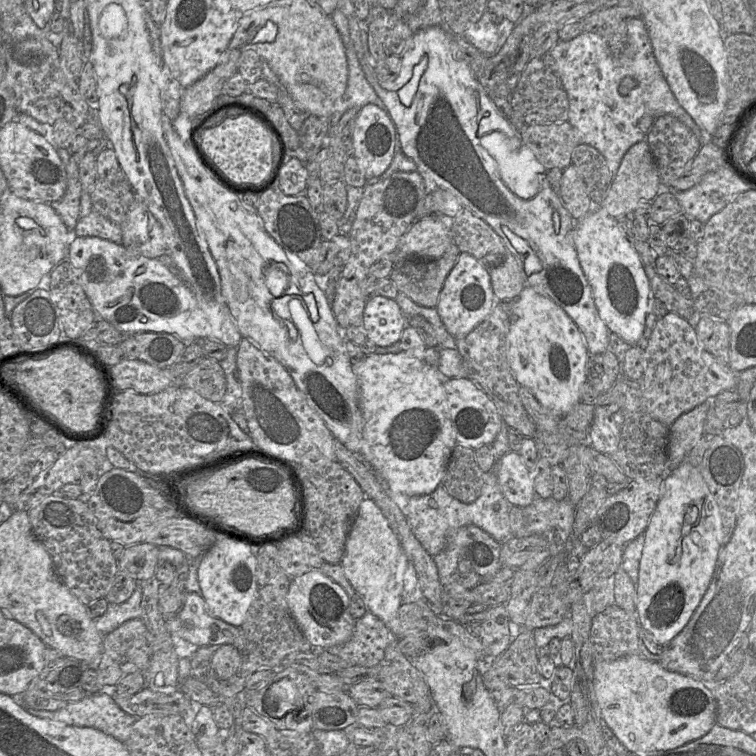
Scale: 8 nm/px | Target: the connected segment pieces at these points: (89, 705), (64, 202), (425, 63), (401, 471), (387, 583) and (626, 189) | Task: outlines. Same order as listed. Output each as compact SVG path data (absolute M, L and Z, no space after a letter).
M104 689L98 694L89 694L78 702L69 702L56 711L26 708L29 714L62 722L70 726L91 727L125 743L138 720L124 712L113 700L112 689Z
M57 148L58 155L64 165L67 186L64 195L50 205L57 212L68 230L73 230L80 218L82 185L79 176L79 163L67 148Z
M356 16L350 17L348 26L364 76L393 121L401 151L416 165L417 172L428 187L428 193L435 189L449 191L463 208L469 209L489 224L501 237L508 253L514 256L526 285L558 304L576 324L589 354L606 351L610 331L599 315L591 286L578 259L573 237L575 221L550 186L547 171L537 174L539 192L531 199L518 197L502 180L496 161L481 146L480 138L487 133L499 131L508 137L508 146L512 151L521 148L523 143L517 130L500 114L487 90L475 78L470 65L461 58L457 38L437 26L414 33L400 56L401 68L397 78L392 82L382 82L374 73L375 61L368 50L366 22L360 21Z
M406 352L365 355L361 362L352 367L358 382L358 400L362 415L362 459L383 479L388 490L393 494L409 497L432 493L441 485L452 451L457 444L455 431L447 413L444 382L448 378L437 368Z
M366 497L359 506L340 564L347 580L355 593L362 598L368 611L388 627L402 605L403 576L408 558L383 512L370 498Z
M643 140L635 143L625 153L617 174L611 182L607 196L600 207L611 217L619 217L627 213L633 213L641 203L652 203L663 189L670 188L662 185L650 147Z

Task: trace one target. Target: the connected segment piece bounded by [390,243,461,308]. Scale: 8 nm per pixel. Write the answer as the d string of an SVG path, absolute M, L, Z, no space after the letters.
M452 243L437 259L400 259L396 262L390 279L399 292L415 303L436 308L444 281L460 253L457 245Z

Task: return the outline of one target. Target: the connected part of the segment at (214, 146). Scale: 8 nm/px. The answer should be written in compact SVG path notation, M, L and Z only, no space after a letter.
M219 113L197 133L196 140L207 157L236 185L260 186L269 180L275 167L272 133L257 119L236 114Z

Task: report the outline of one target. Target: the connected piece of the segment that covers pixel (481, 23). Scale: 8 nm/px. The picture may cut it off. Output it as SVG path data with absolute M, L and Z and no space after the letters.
M486 9L481 19L471 25L462 37L484 55L495 54L499 49L499 25L494 15Z

